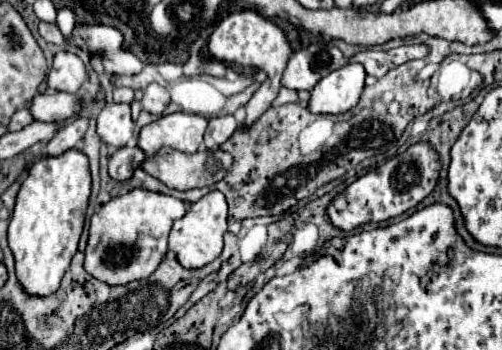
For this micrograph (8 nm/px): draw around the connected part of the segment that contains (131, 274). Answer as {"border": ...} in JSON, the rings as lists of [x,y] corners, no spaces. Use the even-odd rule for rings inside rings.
{"border":[[[135,189],[101,205],[91,217],[85,269],[109,285],[125,285],[149,277],[167,253],[167,237],[177,219],[187,213],[185,201],[157,191]]]}

